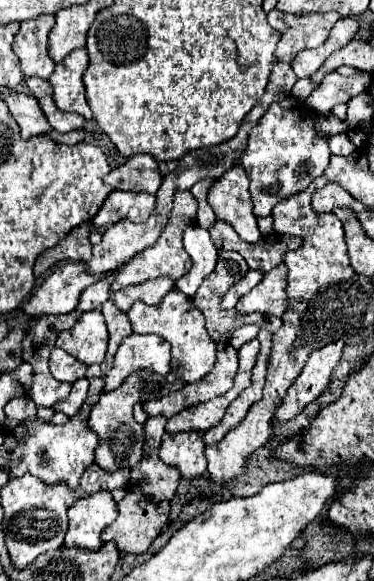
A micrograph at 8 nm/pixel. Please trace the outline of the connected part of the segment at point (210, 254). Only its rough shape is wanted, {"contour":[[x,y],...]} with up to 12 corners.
{"contour":[[192,225],[184,249],[194,265],[176,287],[192,297],[214,271],[218,249],[208,229]]}

